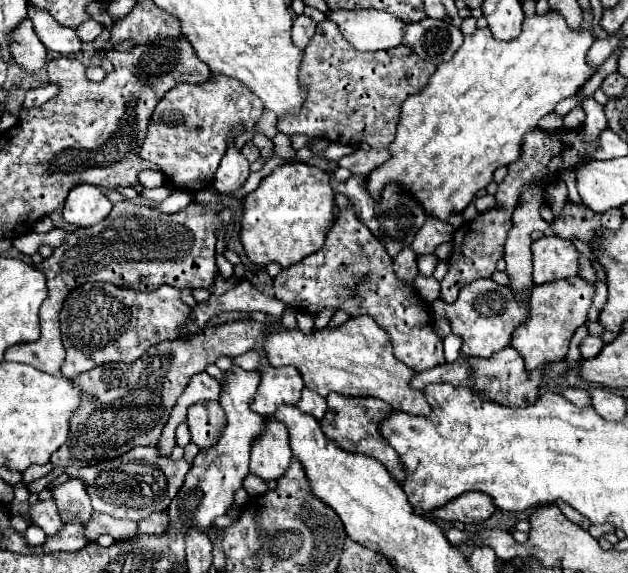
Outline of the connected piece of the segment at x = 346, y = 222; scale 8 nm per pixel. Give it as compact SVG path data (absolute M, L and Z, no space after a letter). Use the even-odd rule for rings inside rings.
M347 205L345 209L339 209L333 227L327 231L325 245L317 253L311 253L309 257L299 261L297 265L291 265L289 269L283 269L273 279L273 285L275 285L275 297L279 301L283 301L285 305L291 305L297 311L313 313L313 311L319 311L323 307L337 307L337 309L343 309L343 311L351 313L353 317L355 315L373 317L375 323L383 331L387 331L387 335L391 335L391 347L393 347L395 359L399 359L401 363L405 363L407 367L411 367L417 373L445 363L443 343L433 331L433 319L431 319L429 305L417 295L417 291L413 287L403 285L395 277L391 257L383 249L381 241L359 221L359 217L357 217L357 213L353 211L351 205Z

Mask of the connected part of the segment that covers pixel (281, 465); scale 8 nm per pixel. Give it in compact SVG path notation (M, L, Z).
M273 417L265 419L265 429L251 443L251 465L249 471L259 475L263 481L279 479L291 459L287 427Z

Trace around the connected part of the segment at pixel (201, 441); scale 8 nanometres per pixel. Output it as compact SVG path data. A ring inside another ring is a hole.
M199 401L187 409L187 425L191 443L201 451L219 441L225 427L225 413L219 401Z

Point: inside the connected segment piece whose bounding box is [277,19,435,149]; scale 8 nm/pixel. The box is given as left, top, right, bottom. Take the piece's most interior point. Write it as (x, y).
(355, 96)

